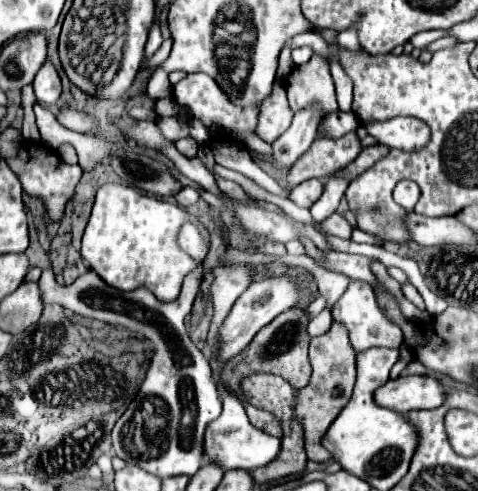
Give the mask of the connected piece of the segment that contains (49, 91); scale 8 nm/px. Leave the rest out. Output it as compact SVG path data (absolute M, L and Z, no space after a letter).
M46 60L46 64L40 68L40 72L36 74L34 82L34 94L36 94L36 100L40 104L54 104L60 94L62 94L62 86L60 86L60 78L58 78L58 72L54 70L54 66Z

